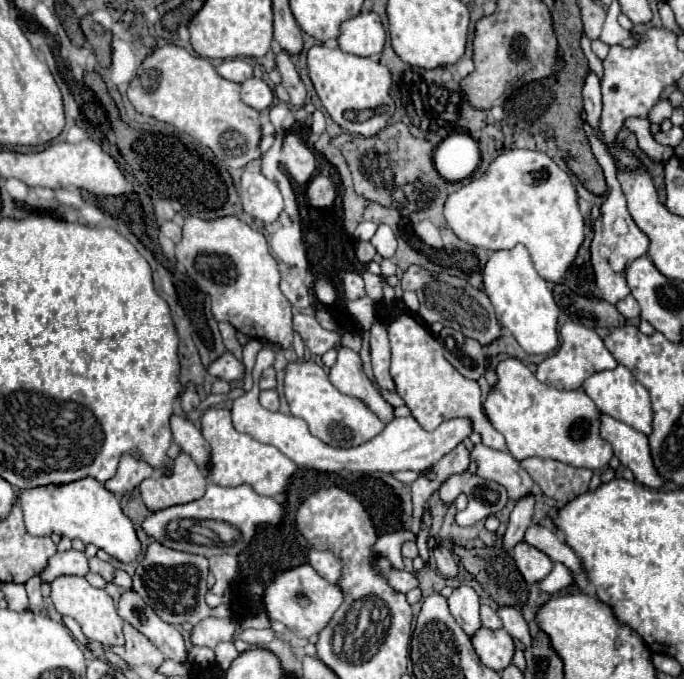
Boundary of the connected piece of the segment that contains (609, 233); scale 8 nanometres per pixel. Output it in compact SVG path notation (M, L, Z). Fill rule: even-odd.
M584 123L584 131L590 139L590 145L592 145L592 151L598 159L598 163L602 165L604 169L604 175L606 175L606 183L610 185L610 193L602 205L602 215L596 219L596 223L593 225L594 237L591 242L591 264L595 274L596 293L608 303L618 303L622 297L626 297L630 293L630 287L626 283L626 267L648 253L648 245L650 245L650 239L646 233L642 233L642 229L634 223L634 219L630 217L628 213L628 207L626 207L626 199L620 191L620 183L618 183L618 177L616 177L616 169L614 169L614 163L612 159L608 157L606 153L606 147L598 141L598 137L594 135L592 127L588 123Z

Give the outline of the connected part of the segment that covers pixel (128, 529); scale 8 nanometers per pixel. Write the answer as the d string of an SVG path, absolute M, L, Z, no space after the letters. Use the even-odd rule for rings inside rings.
M92 477L60 487L48 485L18 491L18 503L24 511L26 529L30 535L58 533L68 539L80 539L86 545L92 543L98 549L104 549L110 557L126 565L136 561L142 551L142 543L136 535L134 523L120 509L120 499Z

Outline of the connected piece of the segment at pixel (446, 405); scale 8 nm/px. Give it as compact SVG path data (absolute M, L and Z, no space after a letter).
M401 315L389 323L389 340L392 347L390 375L396 383L398 395L406 401L412 417L426 429L436 429L442 421L452 417L468 417L474 423L474 431L482 435L482 443L496 451L506 451L504 437L492 427L480 409L480 387L476 381L462 377L444 357L442 343L426 331L422 323L410 315Z

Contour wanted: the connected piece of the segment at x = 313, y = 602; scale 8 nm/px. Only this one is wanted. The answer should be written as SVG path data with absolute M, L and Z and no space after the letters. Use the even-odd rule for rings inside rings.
M300 565L274 573L272 581L268 581L264 587L264 605L272 621L280 621L296 637L308 639L312 635L318 635L330 623L330 617L342 605L342 591L322 579L310 565Z

